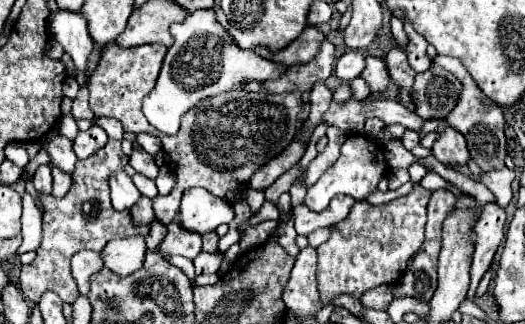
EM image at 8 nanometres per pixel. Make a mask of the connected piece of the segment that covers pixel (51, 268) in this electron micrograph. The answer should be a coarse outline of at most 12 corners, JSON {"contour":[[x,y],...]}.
{"contour":[[120,141],[80,159],[64,199],[38,193],[44,235],[20,291],[78,299],[70,259],[148,235],[110,205]]}

